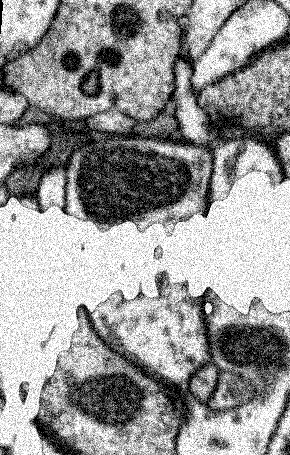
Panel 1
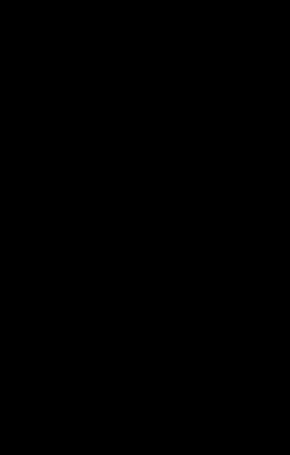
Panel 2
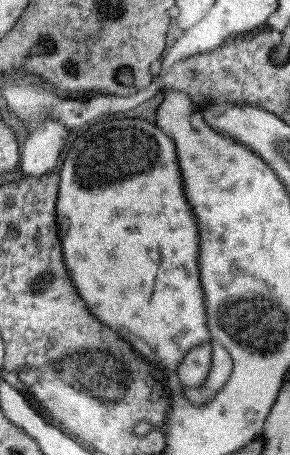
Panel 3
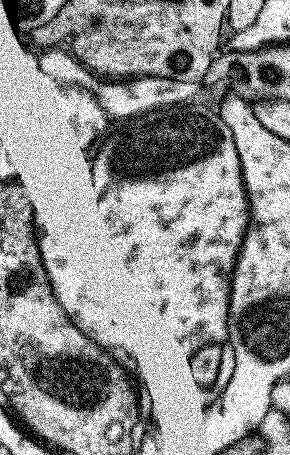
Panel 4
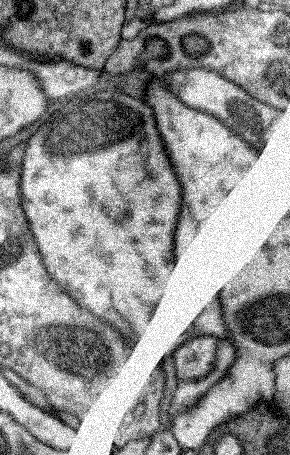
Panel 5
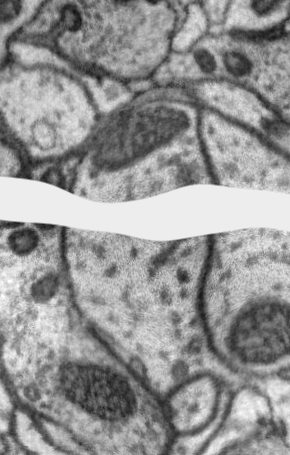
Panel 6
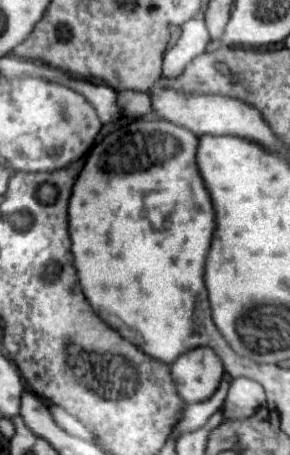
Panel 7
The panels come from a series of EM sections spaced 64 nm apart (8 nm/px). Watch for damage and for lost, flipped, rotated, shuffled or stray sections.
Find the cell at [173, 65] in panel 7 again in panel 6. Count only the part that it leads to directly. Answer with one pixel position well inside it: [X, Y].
[197, 25]

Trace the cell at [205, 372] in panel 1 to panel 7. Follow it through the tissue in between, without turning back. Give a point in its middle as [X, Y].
[197, 375]

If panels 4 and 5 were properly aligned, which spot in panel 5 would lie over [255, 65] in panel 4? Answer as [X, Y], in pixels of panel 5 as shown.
[176, 36]

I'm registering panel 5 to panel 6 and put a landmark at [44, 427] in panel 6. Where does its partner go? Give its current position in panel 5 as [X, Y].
[18, 384]

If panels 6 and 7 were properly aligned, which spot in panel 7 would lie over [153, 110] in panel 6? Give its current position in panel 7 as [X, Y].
[148, 130]

